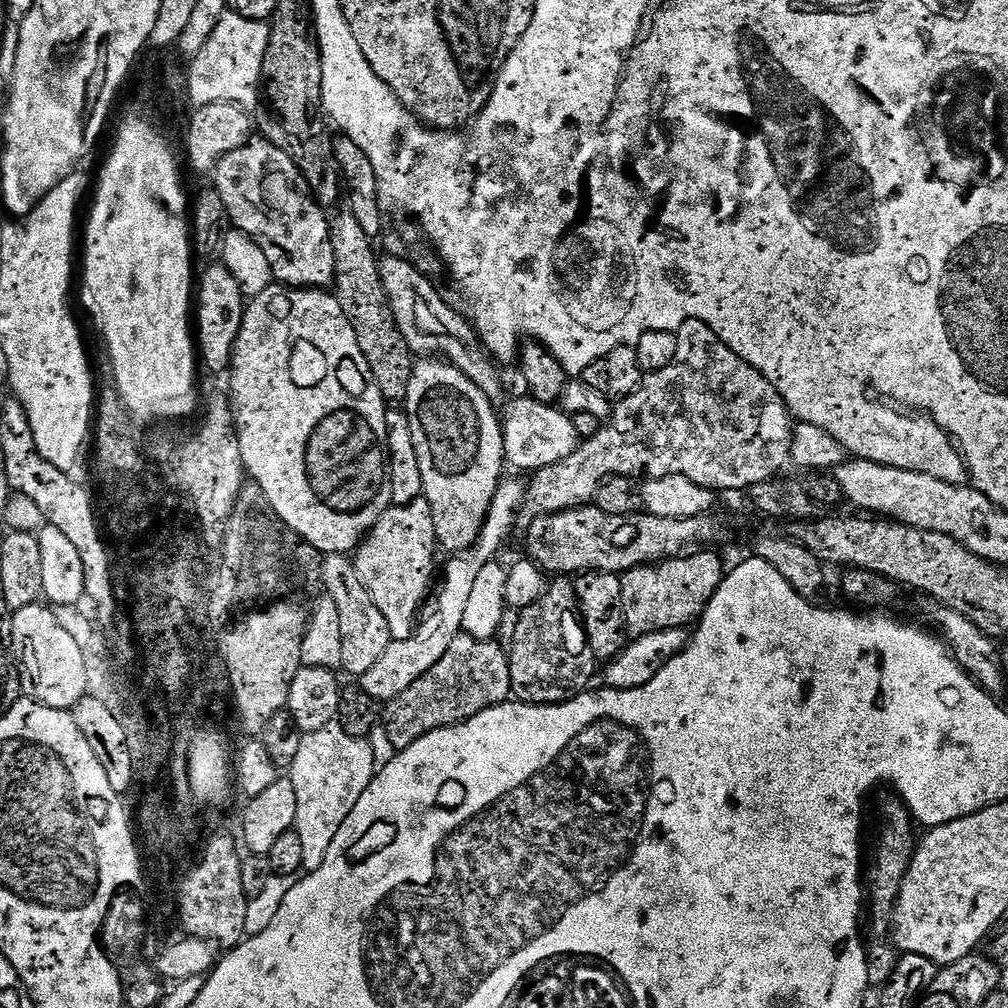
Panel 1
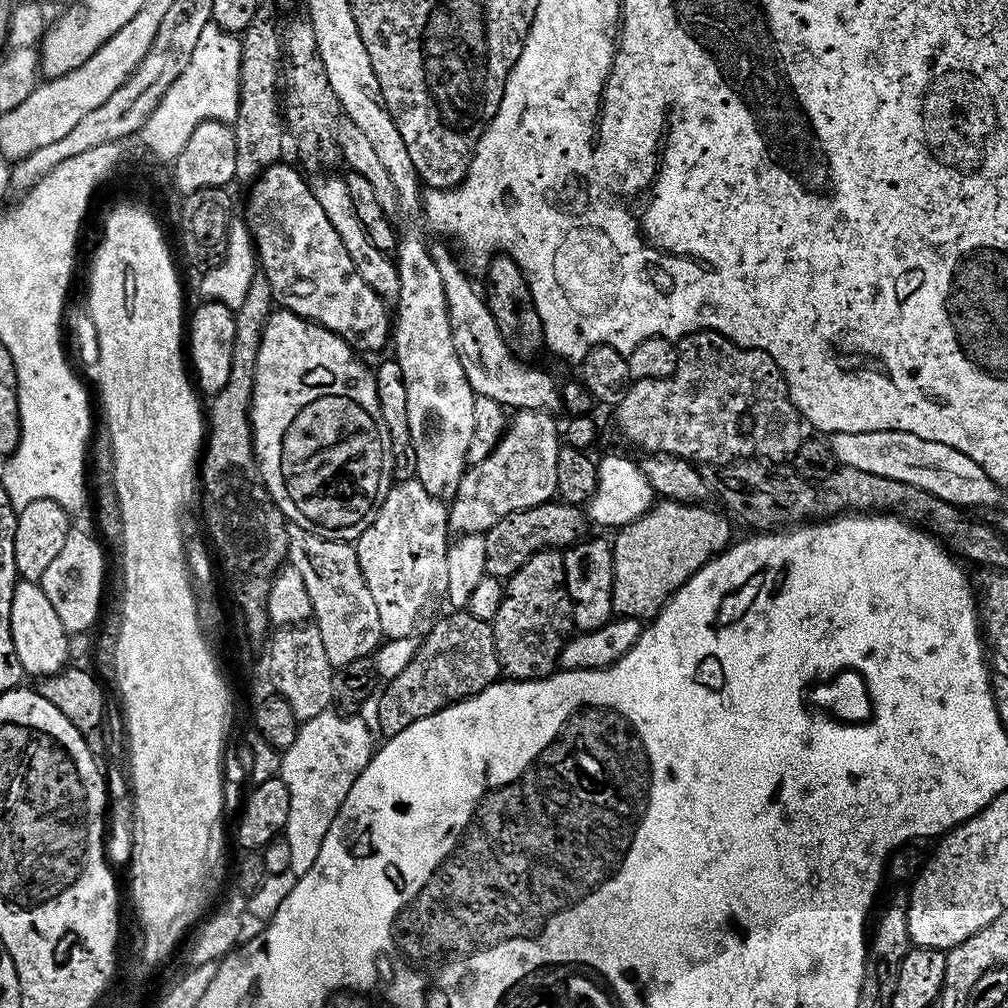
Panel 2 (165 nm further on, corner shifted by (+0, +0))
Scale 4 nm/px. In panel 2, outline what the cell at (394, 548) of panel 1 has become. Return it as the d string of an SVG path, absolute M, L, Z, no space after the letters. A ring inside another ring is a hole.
M408 478L403 482L397 483L392 489L391 494L386 498L385 505L382 506L382 510L378 514L378 518L374 522L374 526L370 526L370 530L366 530L366 534L362 534L362 538L355 541L354 547L358 554L358 560L362 566L362 574L366 578L366 586L370 586L370 594L374 594L374 603L378 606L378 618L382 618L382 630L385 637L392 642L408 642L413 639L412 635L416 632L416 623L420 620L420 615L424 612L424 607L428 604L428 599L432 596L432 591L436 588L436 583L441 583L442 577L448 570L448 550L450 547L450 529L448 527L448 514L450 511L449 505L443 500L434 498L434 494L430 494L430 490L426 490L426 486L420 484L419 479Z

